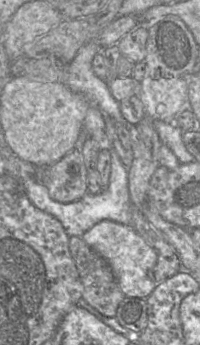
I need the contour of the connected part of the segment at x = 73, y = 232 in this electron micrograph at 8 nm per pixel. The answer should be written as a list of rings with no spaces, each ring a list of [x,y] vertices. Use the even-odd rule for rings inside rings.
[[[111,151],[111,156],[109,182],[105,189],[100,193],[87,193],[77,201],[62,203],[53,200],[49,196],[47,189],[35,178],[23,181],[23,188],[31,203],[38,209],[58,219],[70,236],[82,237],[87,230],[104,220],[131,225],[133,206],[128,190],[128,169],[130,166],[122,163],[114,151]]]

